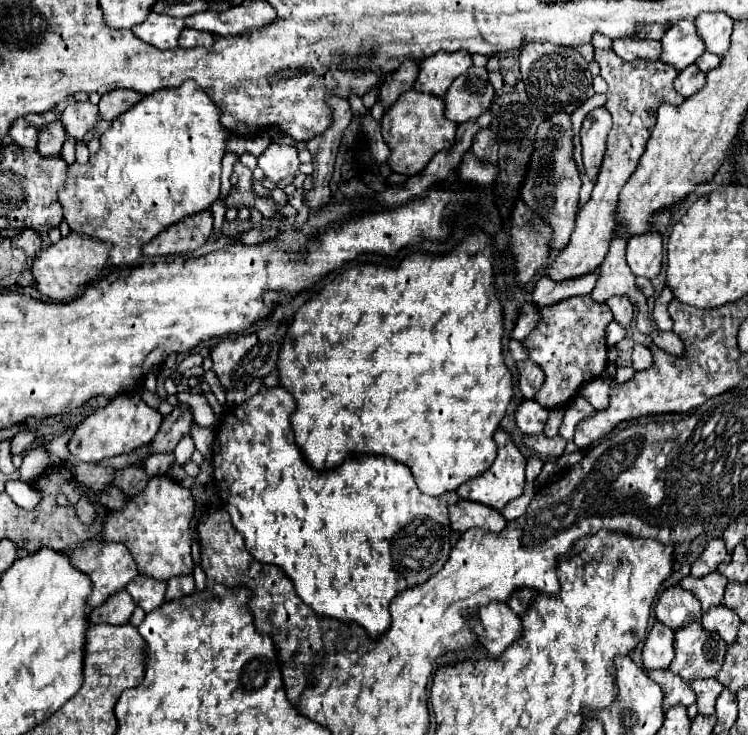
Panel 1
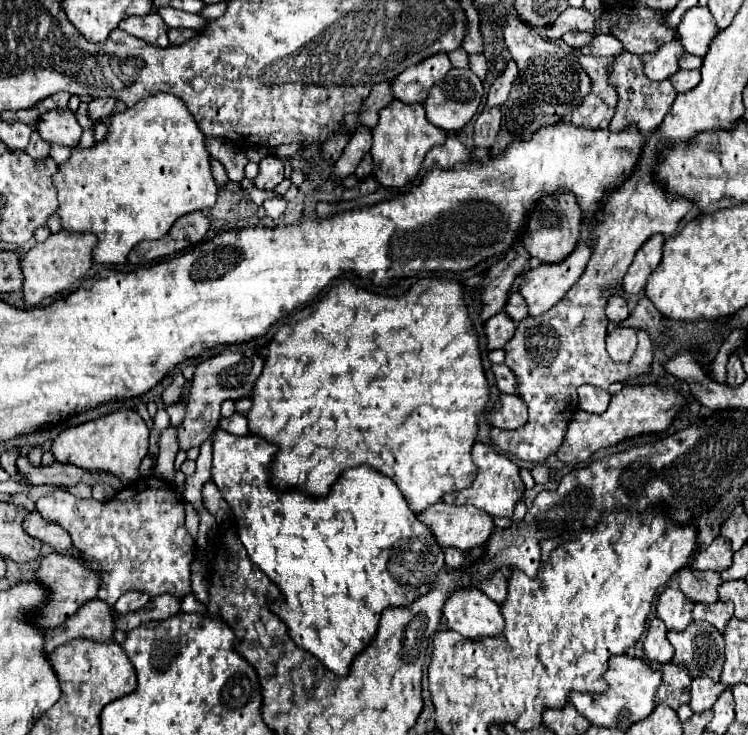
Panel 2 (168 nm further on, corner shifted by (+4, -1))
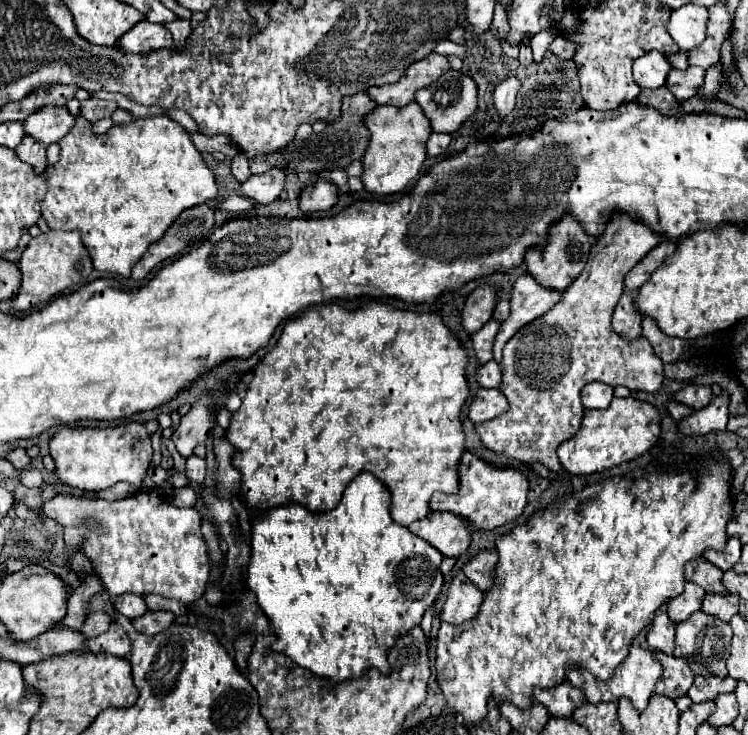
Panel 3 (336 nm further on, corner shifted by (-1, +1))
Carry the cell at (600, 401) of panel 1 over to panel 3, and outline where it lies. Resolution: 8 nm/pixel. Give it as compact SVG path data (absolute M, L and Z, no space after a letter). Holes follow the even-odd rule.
M590 382L582 388L580 392L582 396L582 406L584 408L596 408L596 410L602 410L602 408L608 408L614 394L612 394L612 386L604 384L604 382Z

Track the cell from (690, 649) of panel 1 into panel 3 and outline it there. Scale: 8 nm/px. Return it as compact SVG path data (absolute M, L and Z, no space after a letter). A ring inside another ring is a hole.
M694 612L688 620L676 624L676 656L686 658L690 662L690 668L694 674L700 676L726 676L726 660L730 656L730 638L732 638L732 628L730 624L700 612Z

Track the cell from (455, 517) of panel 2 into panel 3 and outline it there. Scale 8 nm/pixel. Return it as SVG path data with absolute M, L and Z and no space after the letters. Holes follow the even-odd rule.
M430 512L426 518L408 526L414 534L420 534L444 556L458 558L464 554L472 542L472 528L466 518L456 518L454 514Z

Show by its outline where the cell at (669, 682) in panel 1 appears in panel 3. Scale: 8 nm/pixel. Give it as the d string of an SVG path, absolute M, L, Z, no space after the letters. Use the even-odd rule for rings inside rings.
M658 652L656 656L658 656L658 660L664 666L664 674L656 682L656 690L654 692L662 694L662 696L668 696L672 700L676 700L680 696L686 696L688 688L694 682L694 672L688 666L686 658L668 656L668 654L662 654L662 652Z

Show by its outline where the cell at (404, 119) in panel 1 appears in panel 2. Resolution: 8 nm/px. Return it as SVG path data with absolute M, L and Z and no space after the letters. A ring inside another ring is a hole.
M393 100L379 112L379 124L373 128L371 134L373 134L371 158L375 164L373 176L385 188L407 186L417 176L425 154L433 146L443 144L447 138L447 134L441 128L433 126L427 120L425 108L421 104L401 104L399 100Z

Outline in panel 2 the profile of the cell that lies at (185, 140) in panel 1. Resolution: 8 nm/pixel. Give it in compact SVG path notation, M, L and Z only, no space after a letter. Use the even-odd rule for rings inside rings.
M157 94L153 98L147 98L147 100L141 100L137 102L133 108L127 108L125 112L119 112L111 118L109 122L109 132L105 136L103 142L95 144L93 148L79 148L79 146L73 146L71 148L71 156L67 162L59 164L59 170L55 172L53 180L55 180L55 186L57 186L57 200L59 200L59 208L57 208L57 216L61 218L61 226L63 230L73 230L73 232L91 232L97 236L97 246L93 248L93 260L99 262L99 264L125 264L127 260L127 252L139 244L141 240L157 240L161 236L165 236L165 232L169 232L169 228L173 226L173 222L179 218L179 216L185 216L189 212L195 212L195 210L207 210L215 204L217 200L217 184L211 176L211 168L209 168L209 154L205 150L205 144L203 144L203 132L199 130L199 126L195 124L191 112L185 108L185 104L177 98L177 96L171 96L171 94Z

